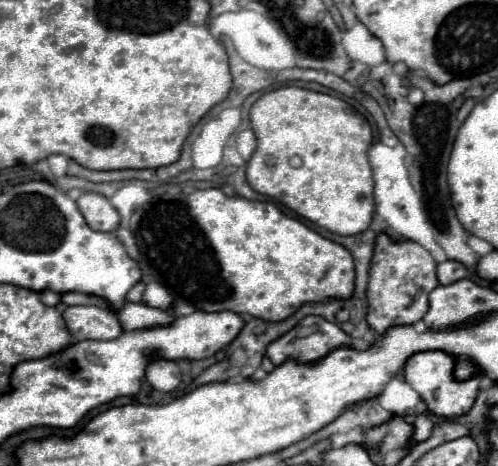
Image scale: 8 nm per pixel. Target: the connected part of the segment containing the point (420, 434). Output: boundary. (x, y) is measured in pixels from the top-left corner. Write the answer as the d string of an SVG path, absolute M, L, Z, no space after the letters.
M419 414L417 420L415 420L413 440L415 440L415 442L423 442L423 440L427 440L427 438L431 436L435 424L441 424L441 422L447 422L447 420L437 420L437 422L435 422L435 420L433 420L431 416L427 416L427 414Z

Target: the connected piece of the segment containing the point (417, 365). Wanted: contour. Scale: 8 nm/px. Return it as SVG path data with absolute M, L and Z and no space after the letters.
M419 352L413 358L409 358L405 364L405 370L403 370L405 382L421 396L421 400L427 404L429 412L435 416L459 418L471 410L471 406L477 398L479 376L459 382L453 378L453 368L455 368L455 360L453 360L453 356L449 356L445 352Z

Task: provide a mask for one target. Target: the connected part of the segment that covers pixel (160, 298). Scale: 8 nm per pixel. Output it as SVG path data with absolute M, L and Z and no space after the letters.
M149 282L143 292L143 302L147 306L159 308L159 310L171 310L175 306L175 298L163 288L159 282Z

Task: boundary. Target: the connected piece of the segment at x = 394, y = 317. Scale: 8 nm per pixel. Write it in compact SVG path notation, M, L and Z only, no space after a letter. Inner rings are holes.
M379 234L375 244L375 256L371 262L371 280L367 290L369 314L367 322L377 332L383 334L391 326L399 324L415 324L423 314L423 300L429 296L433 288L439 286L435 274L433 256L415 242L395 242L387 234ZM417 296L421 296L421 304L417 304Z

